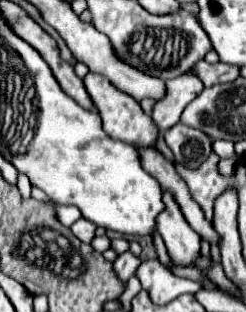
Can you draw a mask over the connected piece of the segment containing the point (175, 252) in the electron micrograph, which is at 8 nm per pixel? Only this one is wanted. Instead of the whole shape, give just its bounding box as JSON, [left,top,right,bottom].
[156,191,200,267]

